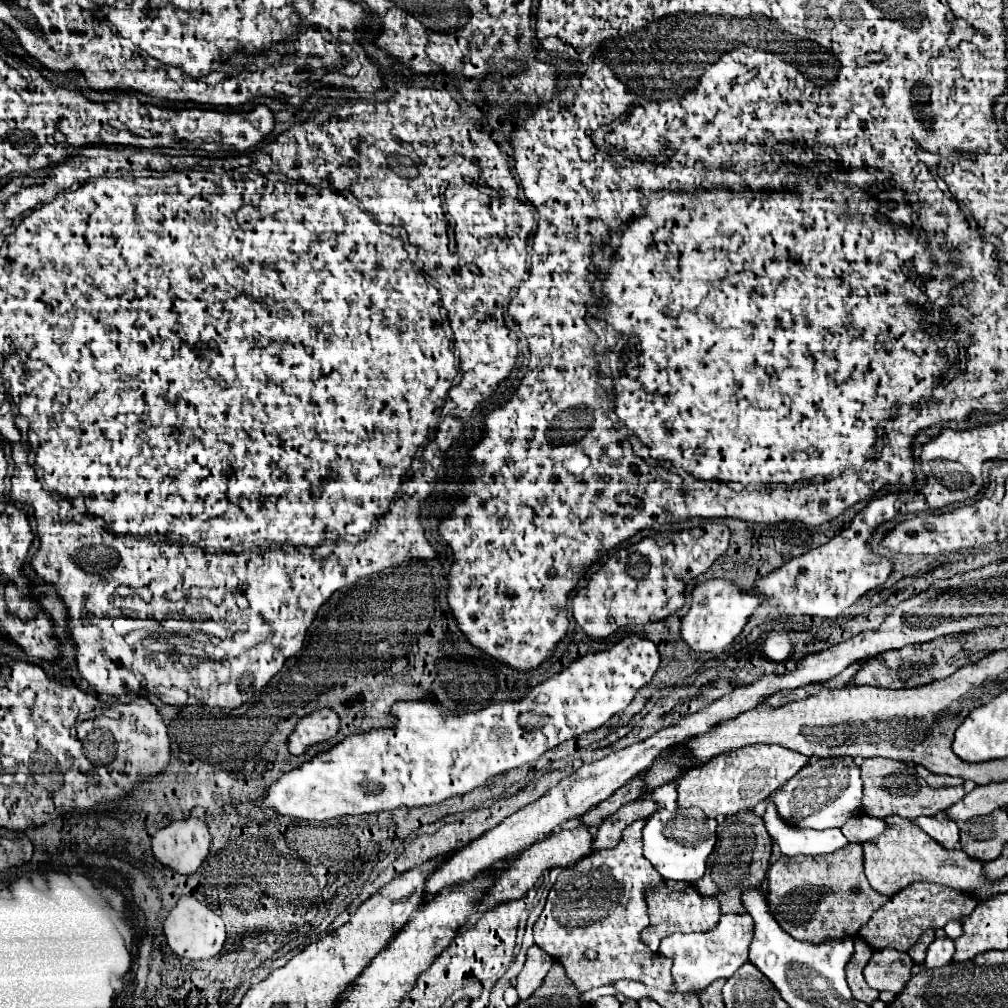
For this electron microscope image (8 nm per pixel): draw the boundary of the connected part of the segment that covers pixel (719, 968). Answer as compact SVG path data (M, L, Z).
M724 914L720 922L708 930L708 932L698 932L698 934L670 934L660 942L658 956L670 958L674 962L672 974L674 974L674 983L676 993L688 993L688 990L700 994L704 988L716 979L728 979L736 972L746 960L748 960L748 948L752 942L752 930L754 930L754 920L750 914Z

